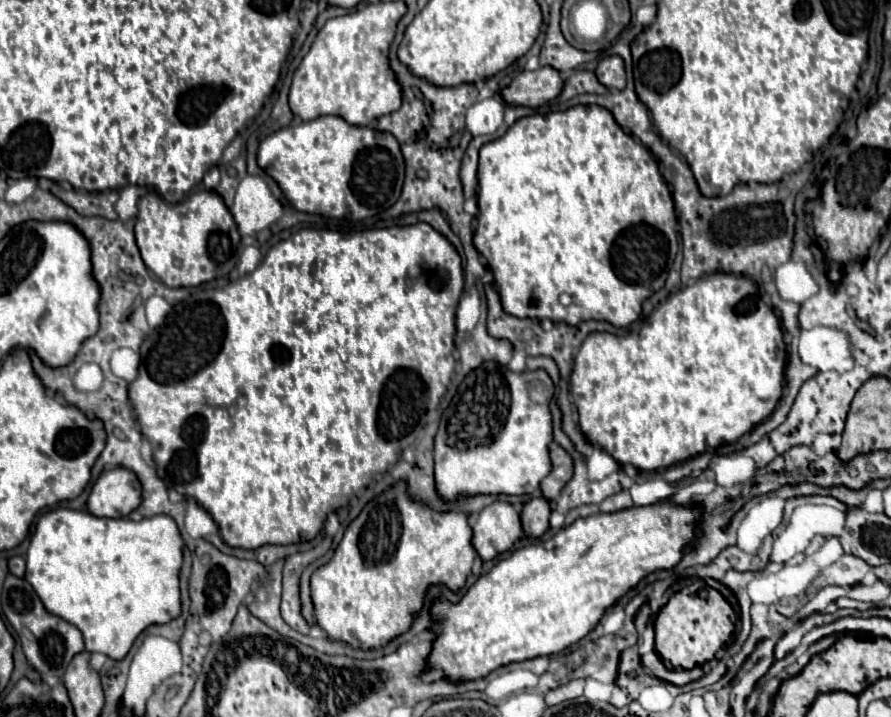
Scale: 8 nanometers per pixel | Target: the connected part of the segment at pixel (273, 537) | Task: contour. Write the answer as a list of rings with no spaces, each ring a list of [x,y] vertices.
[[[418,223],[418,225],[408,225],[408,227],[390,227],[390,229],[372,229],[372,231],[360,231],[360,233],[350,233],[350,235],[342,235],[338,231],[314,231],[314,229],[302,229],[298,233],[294,233],[290,239],[286,241],[280,241],[278,245],[274,245],[264,261],[258,265],[258,269],[234,283],[228,283],[226,287],[222,289],[208,289],[208,287],[200,287],[200,289],[192,289],[188,293],[184,293],[184,299],[178,299],[174,305],[172,305],[172,311],[170,315],[166,317],[166,321],[150,331],[140,347],[140,355],[142,355],[142,363],[140,363],[140,371],[138,371],[138,377],[136,381],[132,381],[128,385],[128,397],[130,397],[130,403],[134,405],[134,411],[138,415],[138,425],[140,425],[140,433],[150,441],[150,445],[154,447],[154,465],[156,465],[156,473],[158,477],[174,491],[178,491],[180,495],[188,497],[188,499],[194,499],[200,507],[204,507],[214,523],[218,525],[218,531],[220,531],[220,537],[224,539],[226,545],[230,547],[240,547],[240,549],[258,549],[262,545],[268,545],[268,543],[302,543],[302,541],[312,541],[322,529],[324,529],[324,521],[328,517],[328,513],[332,513],[332,509],[338,509],[340,503],[346,505],[350,497],[354,497],[360,489],[364,489],[376,475],[384,473],[390,465],[394,465],[402,451],[412,445],[416,441],[416,433],[424,421],[424,427],[428,423],[428,415],[432,415],[440,403],[440,397],[446,393],[446,387],[450,383],[450,375],[454,371],[454,333],[456,333],[456,327],[454,327],[454,317],[456,317],[456,307],[458,307],[458,301],[460,301],[460,295],[462,295],[462,289],[464,289],[464,277],[462,277],[462,261],[460,261],[460,255],[456,253],[456,249],[438,233],[434,231],[430,225],[426,223]]]

